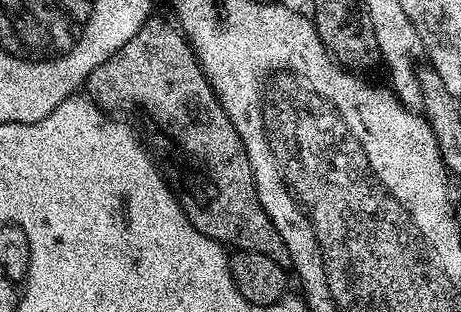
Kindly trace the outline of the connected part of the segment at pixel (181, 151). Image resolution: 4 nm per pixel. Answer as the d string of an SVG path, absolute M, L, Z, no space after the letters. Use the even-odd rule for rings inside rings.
M146 19L108 62L100 62L92 70L85 91L103 112L121 114L139 129L142 127L150 135L151 145L162 148L166 140L170 143L175 162L186 171L182 192L180 188L177 193L178 203L200 234L234 250L268 254L272 262L285 265L286 247L256 194L252 166L236 126L222 109L210 79L202 73L181 31L171 21L170 25L166 20L154 19Z

